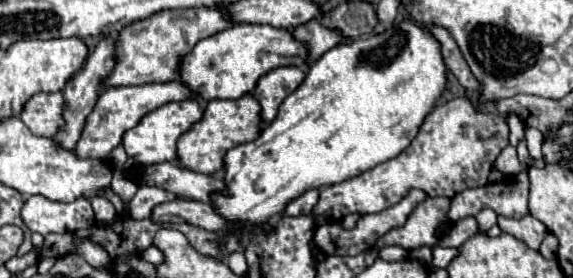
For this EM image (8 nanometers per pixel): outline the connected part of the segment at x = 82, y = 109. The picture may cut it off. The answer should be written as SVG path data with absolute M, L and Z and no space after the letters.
M109 36L105 40L101 40L95 48L95 52L87 58L85 66L83 66L83 72L77 72L69 82L67 86L61 90L63 98L65 98L65 126L53 136L55 142L61 142L61 146L65 146L65 150L73 150L75 148L75 142L79 140L81 136L81 130L83 130L83 124L85 124L85 118L87 114L93 110L95 102L97 102L97 96L103 92L103 80L105 76L111 72L115 60L113 60L113 44L115 44L115 38Z

